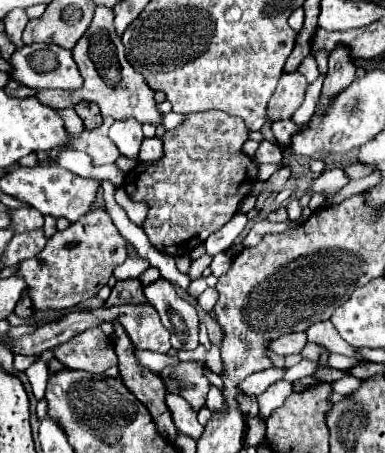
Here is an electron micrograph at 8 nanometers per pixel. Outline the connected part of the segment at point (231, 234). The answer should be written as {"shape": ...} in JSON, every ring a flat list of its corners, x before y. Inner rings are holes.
{"shape":[[238,212,238,214,236,214,228,224,224,224,218,232,210,234,210,238,204,242,206,252,208,252,210,256,216,256,216,254,220,254,220,252,226,252,226,250,234,244,234,240,242,234,246,222,248,222,246,214]]}

